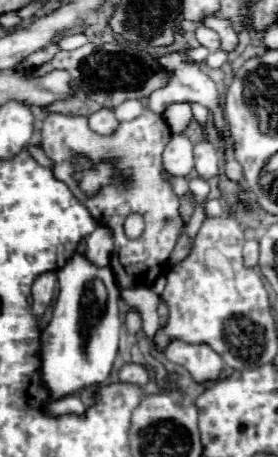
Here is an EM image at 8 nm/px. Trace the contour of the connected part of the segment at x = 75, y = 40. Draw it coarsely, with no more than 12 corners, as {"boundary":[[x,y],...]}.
{"boundary":[[66,34],[56,40],[62,50],[74,50],[86,44],[84,34]]}

